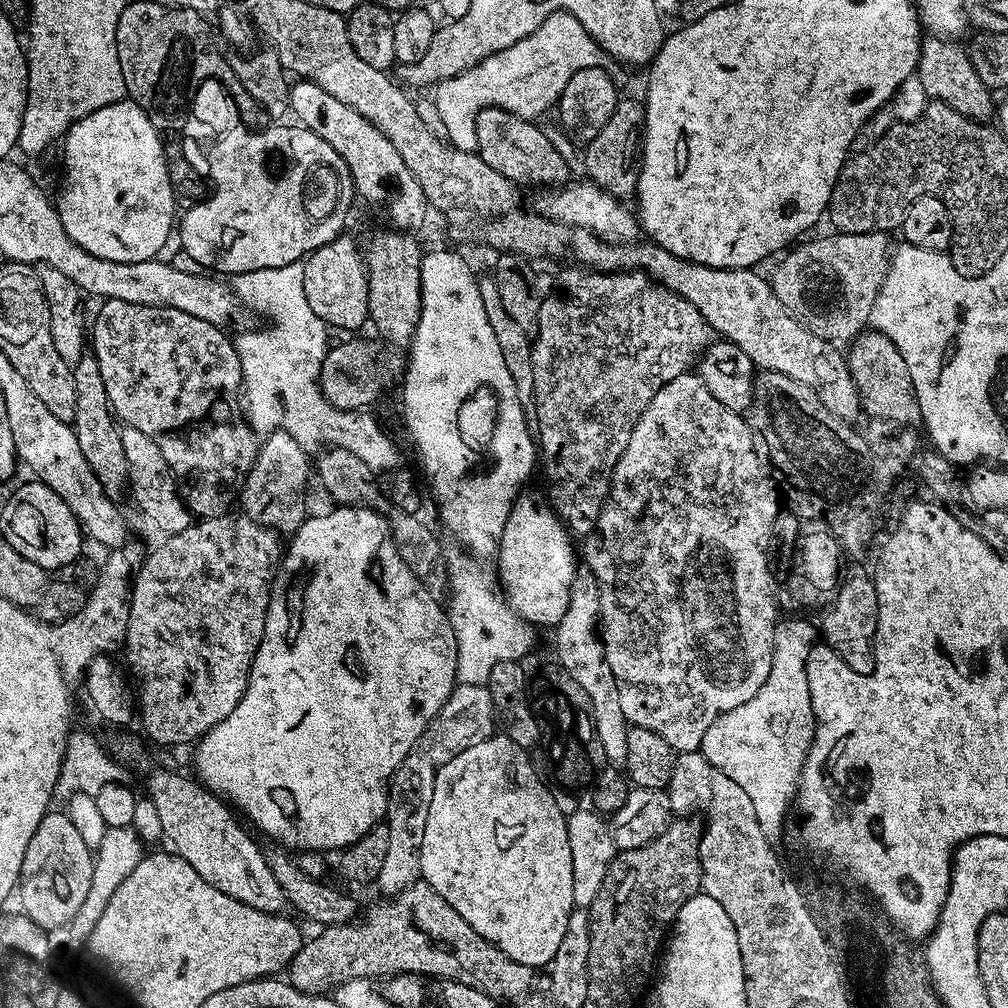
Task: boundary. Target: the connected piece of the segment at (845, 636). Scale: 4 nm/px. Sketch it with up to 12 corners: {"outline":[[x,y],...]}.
{"outline":[[841,583],[822,636],[858,674],[877,671],[880,589]]}

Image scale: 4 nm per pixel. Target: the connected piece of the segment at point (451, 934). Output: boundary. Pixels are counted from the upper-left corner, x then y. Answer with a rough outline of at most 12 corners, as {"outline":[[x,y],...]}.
{"outline":[[423,878],[329,924],[286,969],[299,992],[414,972],[501,1002],[533,968]]}

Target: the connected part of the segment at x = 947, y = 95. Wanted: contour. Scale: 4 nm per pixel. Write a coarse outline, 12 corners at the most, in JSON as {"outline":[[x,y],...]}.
{"outline":[[921,39],[914,75],[929,100],[971,120],[998,108],[955,39]]}

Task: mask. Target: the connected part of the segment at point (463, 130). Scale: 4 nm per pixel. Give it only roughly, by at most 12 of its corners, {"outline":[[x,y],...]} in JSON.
{"outline":[[569,12],[435,85],[443,135],[476,151],[476,119],[535,121],[610,58]]}

